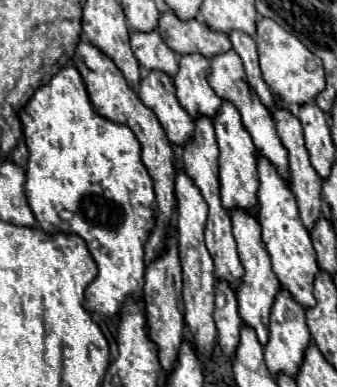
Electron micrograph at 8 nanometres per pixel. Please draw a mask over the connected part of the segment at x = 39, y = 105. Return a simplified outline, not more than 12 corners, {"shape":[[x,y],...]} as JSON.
{"shape":[[64,66],[20,120],[24,194],[84,238],[88,312],[142,296],[152,178]]}

